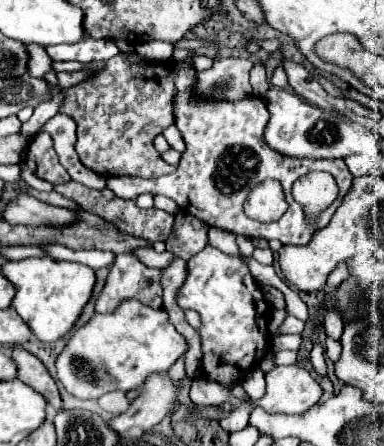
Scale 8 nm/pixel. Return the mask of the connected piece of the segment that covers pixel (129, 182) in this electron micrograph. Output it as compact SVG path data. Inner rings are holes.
M176 62L176 64L178 64L178 72L174 76L174 82L178 84L178 90L180 90L178 100L174 102L176 128L180 130L180 134L186 140L186 152L182 154L176 172L158 176L158 178L150 178L150 180L142 180L142 178L134 178L134 176L114 176L114 178L108 178L108 188L124 200L134 200L140 194L152 194L152 196L164 194L164 196L172 198L180 210L184 210L192 216L198 216L208 226L216 226L216 228L222 228L222 230L234 232L234 234L244 234L248 238L280 240L282 244L298 244L298 246L308 244L312 240L314 228L308 226L302 206L296 204L296 200L292 198L292 194L290 194L292 184L296 178L300 178L312 170L330 172L334 176L338 188L340 188L340 194L334 200L334 204L328 210L324 210L320 214L320 218L316 220L314 226L322 228L330 222L332 214L336 212L336 208L340 206L342 198L346 196L346 192L350 190L350 184L352 184L352 174L348 172L344 160L286 158L286 156L280 156L278 152L272 152L272 148L268 148L268 144L264 142L268 110L266 110L266 102L262 98L250 96L248 100L240 100L240 104L200 102L190 92L190 88L194 84L194 70L182 62ZM266 178L278 180L282 184L282 190L284 190L284 196L288 202L288 210L284 212L284 216L278 222L270 222L270 224L252 220L244 214L244 202L246 202L250 190L256 184L264 182Z

